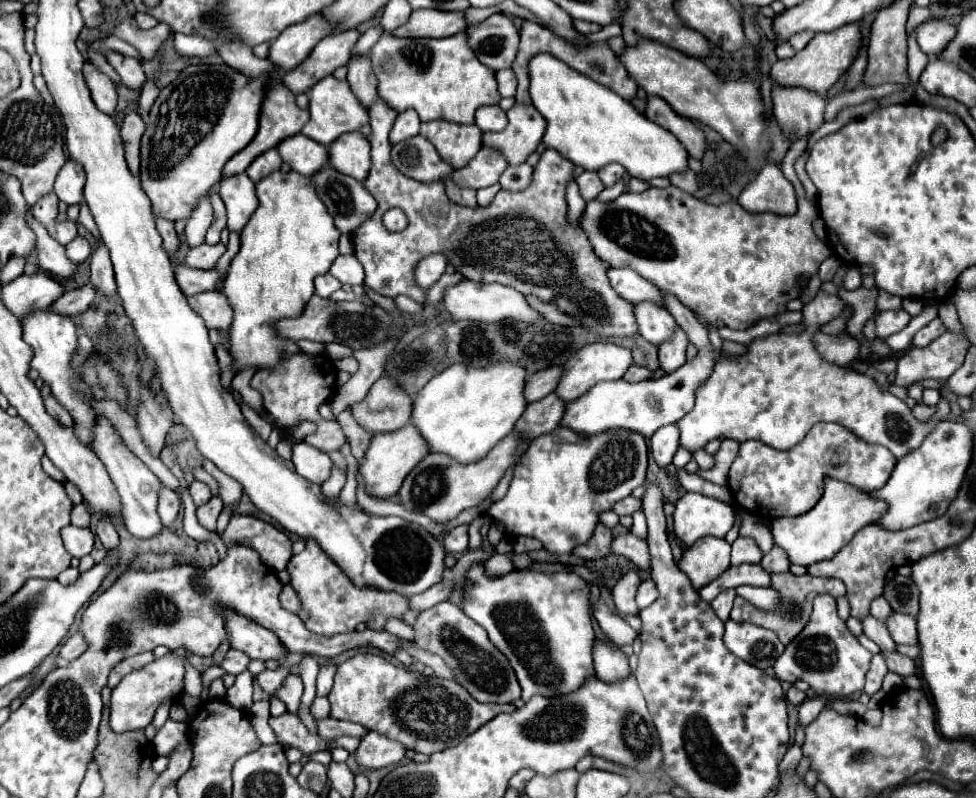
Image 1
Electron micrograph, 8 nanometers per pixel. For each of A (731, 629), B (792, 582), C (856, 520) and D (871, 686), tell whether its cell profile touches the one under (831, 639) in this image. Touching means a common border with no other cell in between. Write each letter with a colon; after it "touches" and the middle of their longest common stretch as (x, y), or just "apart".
A: touches (778, 658)
B: touches (811, 612)
C: apart
D: touches (866, 673)

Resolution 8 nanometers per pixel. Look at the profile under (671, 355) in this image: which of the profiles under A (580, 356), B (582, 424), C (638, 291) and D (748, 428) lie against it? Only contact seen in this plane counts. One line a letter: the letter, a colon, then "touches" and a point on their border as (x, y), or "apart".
A: apart
B: touches (685, 334)
C: apart
D: apart

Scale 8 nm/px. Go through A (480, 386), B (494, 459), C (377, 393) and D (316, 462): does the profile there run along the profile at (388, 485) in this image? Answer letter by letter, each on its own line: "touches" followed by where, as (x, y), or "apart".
A: touches (420, 435)
B: touches (408, 473)
C: touches (391, 431)
D: apart

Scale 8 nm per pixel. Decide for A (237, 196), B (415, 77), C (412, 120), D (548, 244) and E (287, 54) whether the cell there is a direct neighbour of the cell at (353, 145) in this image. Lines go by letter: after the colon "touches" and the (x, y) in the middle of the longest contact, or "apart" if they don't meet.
A: apart
B: apart
C: apart
D: touches (370, 159)
E: apart

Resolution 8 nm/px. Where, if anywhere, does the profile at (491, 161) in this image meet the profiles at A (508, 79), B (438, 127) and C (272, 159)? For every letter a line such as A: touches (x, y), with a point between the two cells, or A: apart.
A: apart
B: touches (470, 160)
C: apart

